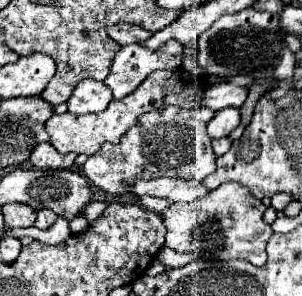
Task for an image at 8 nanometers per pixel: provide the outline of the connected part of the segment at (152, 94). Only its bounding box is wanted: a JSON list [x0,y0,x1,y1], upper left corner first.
[44,68,206,156]

